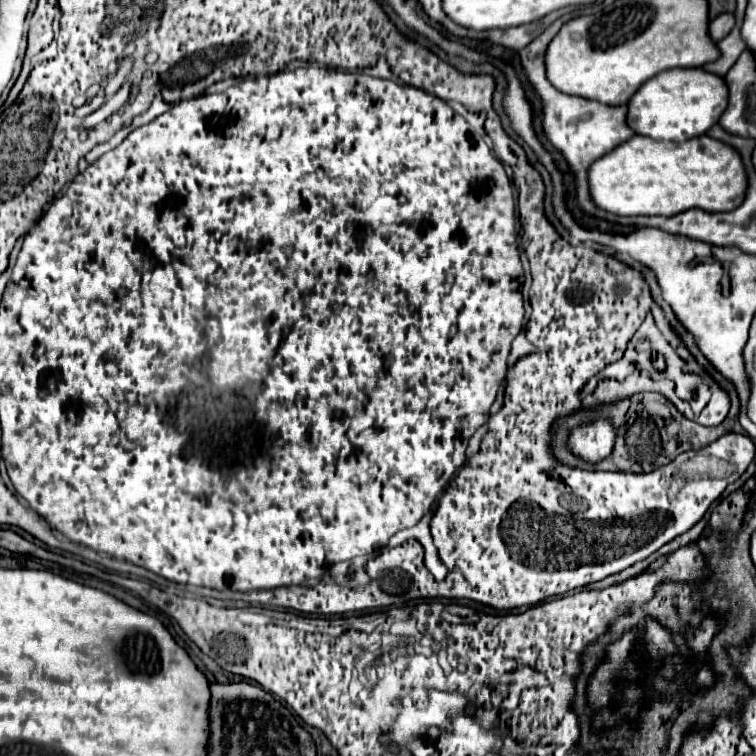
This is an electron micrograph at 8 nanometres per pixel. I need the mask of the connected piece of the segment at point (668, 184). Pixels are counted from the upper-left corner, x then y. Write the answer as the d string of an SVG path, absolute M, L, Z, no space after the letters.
M634 135L592 163L588 179L594 203L616 215L672 217L694 207L730 211L742 205L748 189L748 175L740 153L708 135L682 143L662 143L662 139Z

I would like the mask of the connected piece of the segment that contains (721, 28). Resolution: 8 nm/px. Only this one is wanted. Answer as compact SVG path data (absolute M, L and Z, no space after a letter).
M724 13L724 15L718 15L712 23L710 23L710 35L714 41L720 41L724 39L734 27L734 13Z

